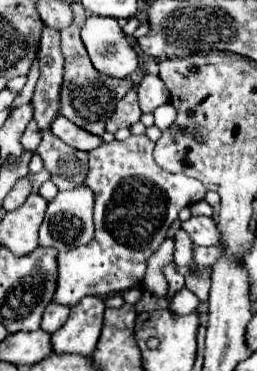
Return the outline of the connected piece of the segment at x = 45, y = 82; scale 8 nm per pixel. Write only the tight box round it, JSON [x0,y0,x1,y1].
[33,26,63,128]

